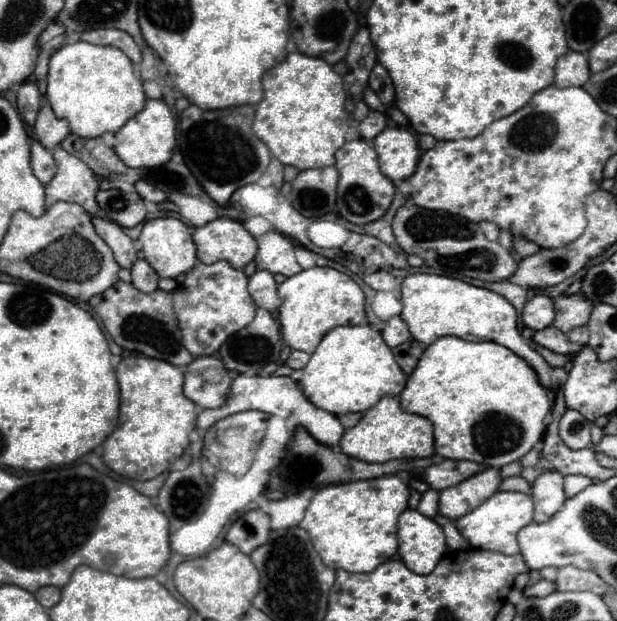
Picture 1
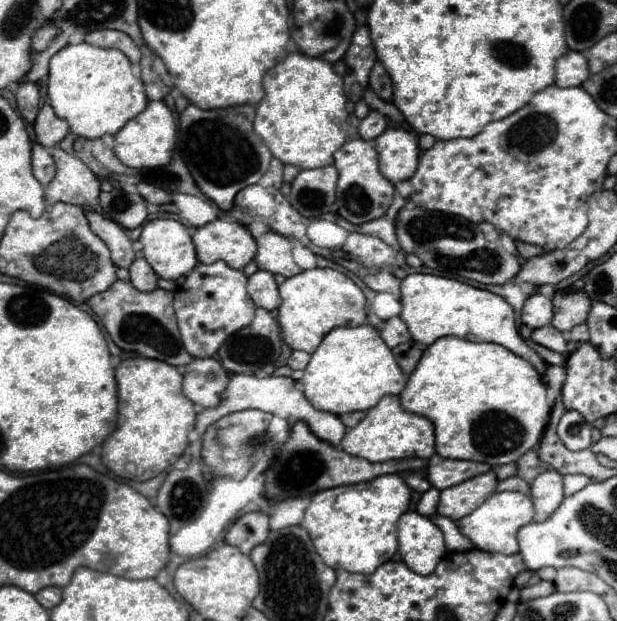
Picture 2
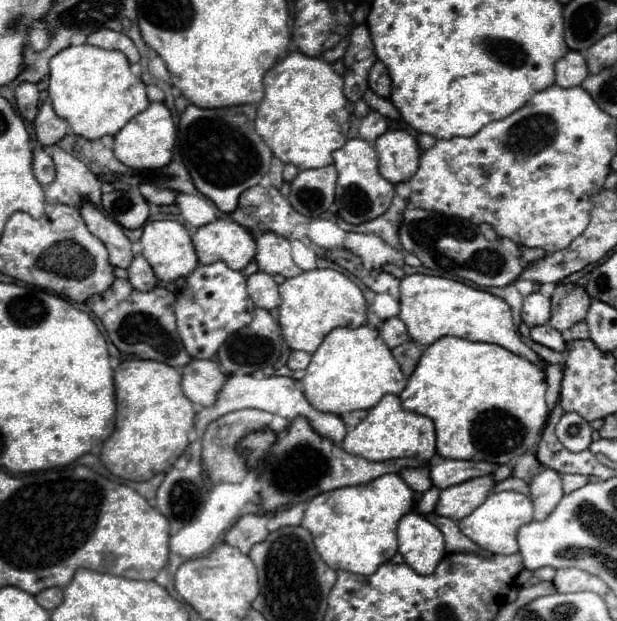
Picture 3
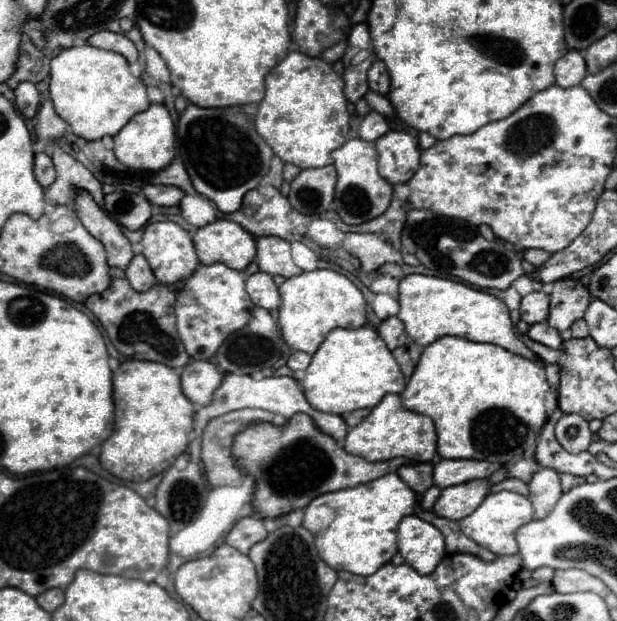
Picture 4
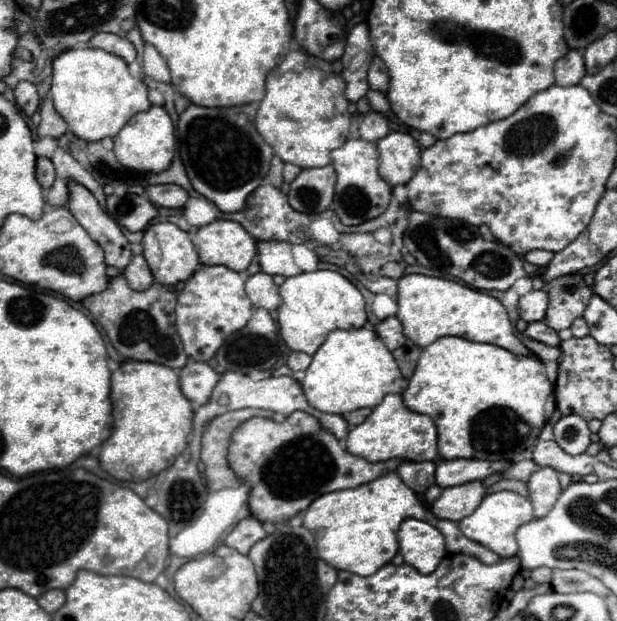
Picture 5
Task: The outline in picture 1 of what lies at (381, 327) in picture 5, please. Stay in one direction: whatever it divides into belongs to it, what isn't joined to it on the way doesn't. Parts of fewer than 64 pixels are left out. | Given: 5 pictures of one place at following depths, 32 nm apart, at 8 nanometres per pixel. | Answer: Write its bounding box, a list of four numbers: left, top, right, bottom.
[382,316,410,348]

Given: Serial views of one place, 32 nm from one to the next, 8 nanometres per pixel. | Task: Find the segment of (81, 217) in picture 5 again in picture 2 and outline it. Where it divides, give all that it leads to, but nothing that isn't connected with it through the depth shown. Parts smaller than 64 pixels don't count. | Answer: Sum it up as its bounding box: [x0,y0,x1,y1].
[86,210,136,268]

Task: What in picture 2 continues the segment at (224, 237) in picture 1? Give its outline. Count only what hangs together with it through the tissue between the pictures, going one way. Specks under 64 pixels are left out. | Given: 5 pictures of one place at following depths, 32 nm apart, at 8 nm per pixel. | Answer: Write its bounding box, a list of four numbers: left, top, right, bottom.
[192,218,256,270]

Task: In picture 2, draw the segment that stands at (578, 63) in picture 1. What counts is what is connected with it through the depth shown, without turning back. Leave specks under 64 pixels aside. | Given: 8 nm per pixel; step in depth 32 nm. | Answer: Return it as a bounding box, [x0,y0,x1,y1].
[556,52,590,88]

